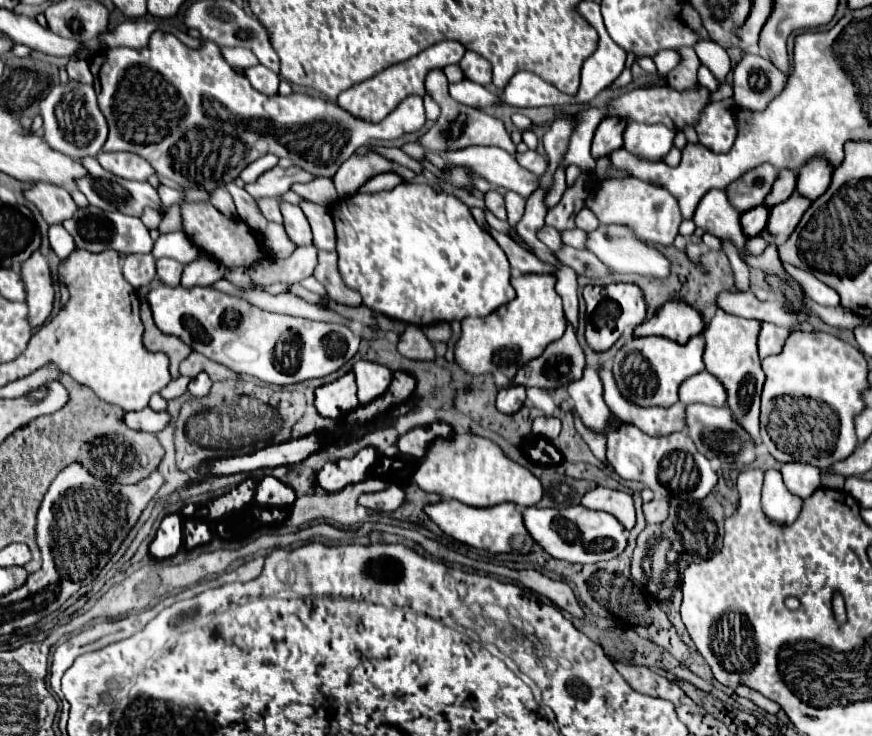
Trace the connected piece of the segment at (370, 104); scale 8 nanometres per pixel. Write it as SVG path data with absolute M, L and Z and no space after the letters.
M439 42L439 44L423 50L415 58L405 60L403 64L397 64L397 66L389 66L387 70L375 74L373 78L361 82L361 84L355 84L349 90L341 92L339 98L337 98L337 104L343 110L347 110L351 116L357 116L361 120L367 120L367 122L383 120L403 98L407 98L411 94L425 96L425 76L427 76L427 72L431 72L433 68L445 68L449 64L459 64L463 54L465 54L465 48L459 42Z

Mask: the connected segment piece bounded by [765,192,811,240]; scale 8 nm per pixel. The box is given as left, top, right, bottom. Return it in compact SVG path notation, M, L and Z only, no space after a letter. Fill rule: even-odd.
M793 192L785 202L781 202L781 206L771 208L765 230L777 240L787 240L809 206L811 200L801 198L797 192Z

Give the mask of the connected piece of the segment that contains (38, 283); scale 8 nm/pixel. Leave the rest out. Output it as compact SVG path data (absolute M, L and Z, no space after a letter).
M33 252L31 258L21 264L21 278L27 290L25 302L29 306L29 324L37 328L47 320L53 308L53 284L45 256Z

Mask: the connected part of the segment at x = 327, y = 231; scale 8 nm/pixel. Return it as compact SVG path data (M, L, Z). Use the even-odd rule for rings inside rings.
M301 200L301 210L305 212L311 230L313 230L313 246L317 250L335 250L335 230L333 230L333 220L331 214L325 206Z

